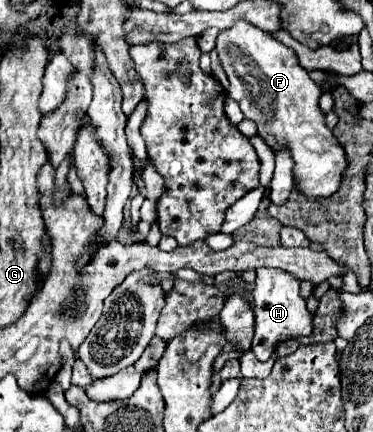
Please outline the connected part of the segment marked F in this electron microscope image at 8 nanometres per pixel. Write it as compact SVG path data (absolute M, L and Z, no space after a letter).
M238 19L236 25L218 33L216 51L230 79L228 95L240 105L244 117L258 125L258 135L272 147L288 145L294 157L294 179L306 197L330 197L340 187L342 171L346 169L344 149L324 123L318 109L322 95L320 87L308 77L308 71L298 63L294 49L280 43L272 33L252 27Z

